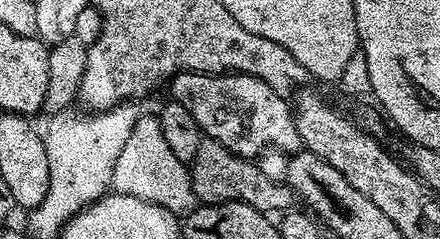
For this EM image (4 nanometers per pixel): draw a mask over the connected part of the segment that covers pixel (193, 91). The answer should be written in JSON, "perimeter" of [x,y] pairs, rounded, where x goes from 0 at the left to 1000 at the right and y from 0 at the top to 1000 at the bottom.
{"perimeter":[[[405,301],[384,339],[384,414],[436,473],[461,573],[500,594],[541,653],[586,661],[607,628],[632,623],[652,644],[680,632],[682,590],[661,439],[639,385],[620,385],[600,343],[548,310],[480,310],[473,301]]]}

